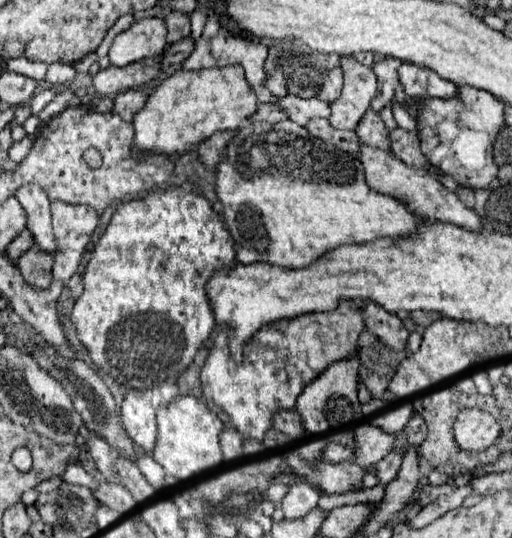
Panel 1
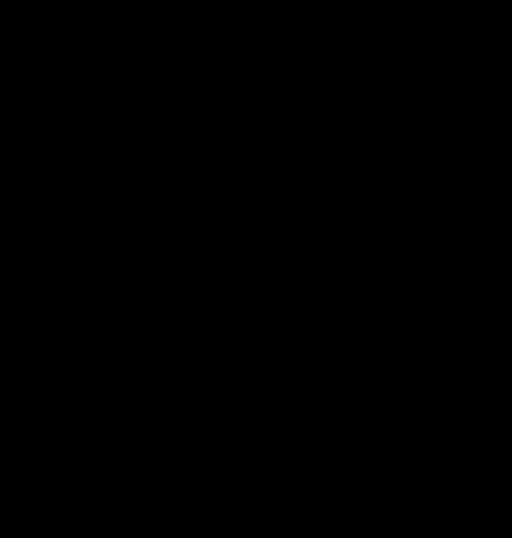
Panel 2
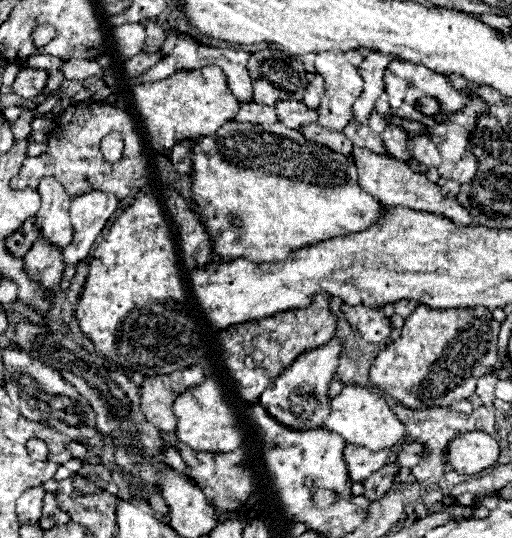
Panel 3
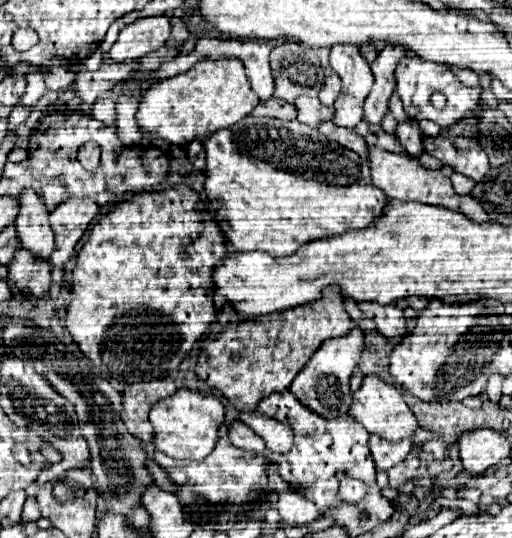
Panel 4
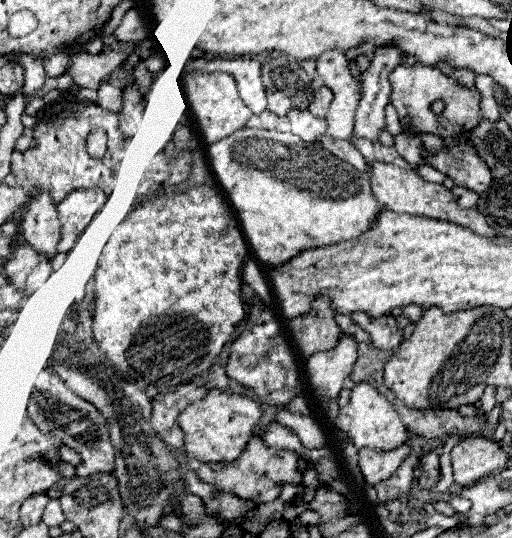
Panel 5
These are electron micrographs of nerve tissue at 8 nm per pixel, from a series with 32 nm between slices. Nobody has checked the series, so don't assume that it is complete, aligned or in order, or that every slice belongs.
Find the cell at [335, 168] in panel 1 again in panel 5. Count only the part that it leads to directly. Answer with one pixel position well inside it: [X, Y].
[270, 194]

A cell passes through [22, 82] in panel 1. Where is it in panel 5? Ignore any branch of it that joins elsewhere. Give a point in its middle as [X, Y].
[10, 81]

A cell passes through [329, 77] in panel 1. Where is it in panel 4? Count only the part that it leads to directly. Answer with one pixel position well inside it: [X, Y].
[332, 86]

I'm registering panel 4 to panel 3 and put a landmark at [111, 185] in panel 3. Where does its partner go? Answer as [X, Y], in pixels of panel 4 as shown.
[90, 192]

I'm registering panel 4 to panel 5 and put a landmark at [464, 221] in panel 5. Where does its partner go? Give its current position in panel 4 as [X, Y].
[462, 209]

